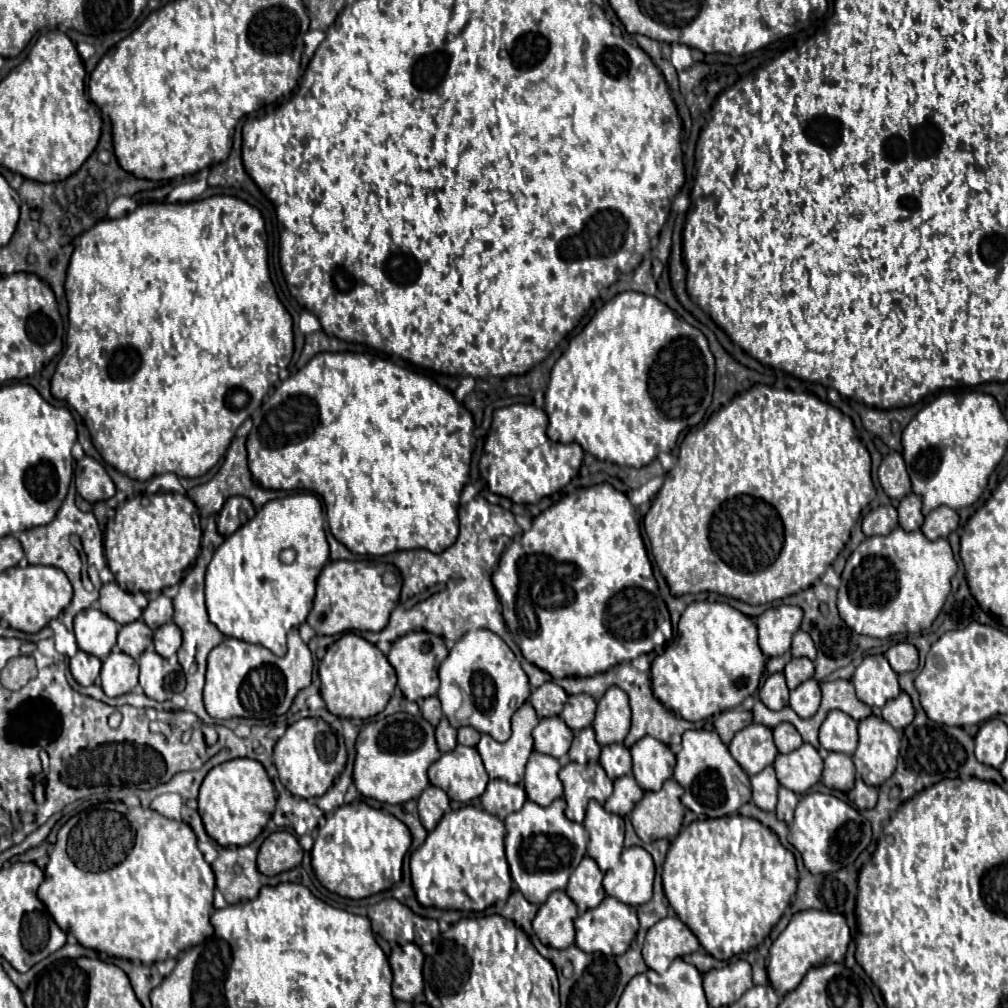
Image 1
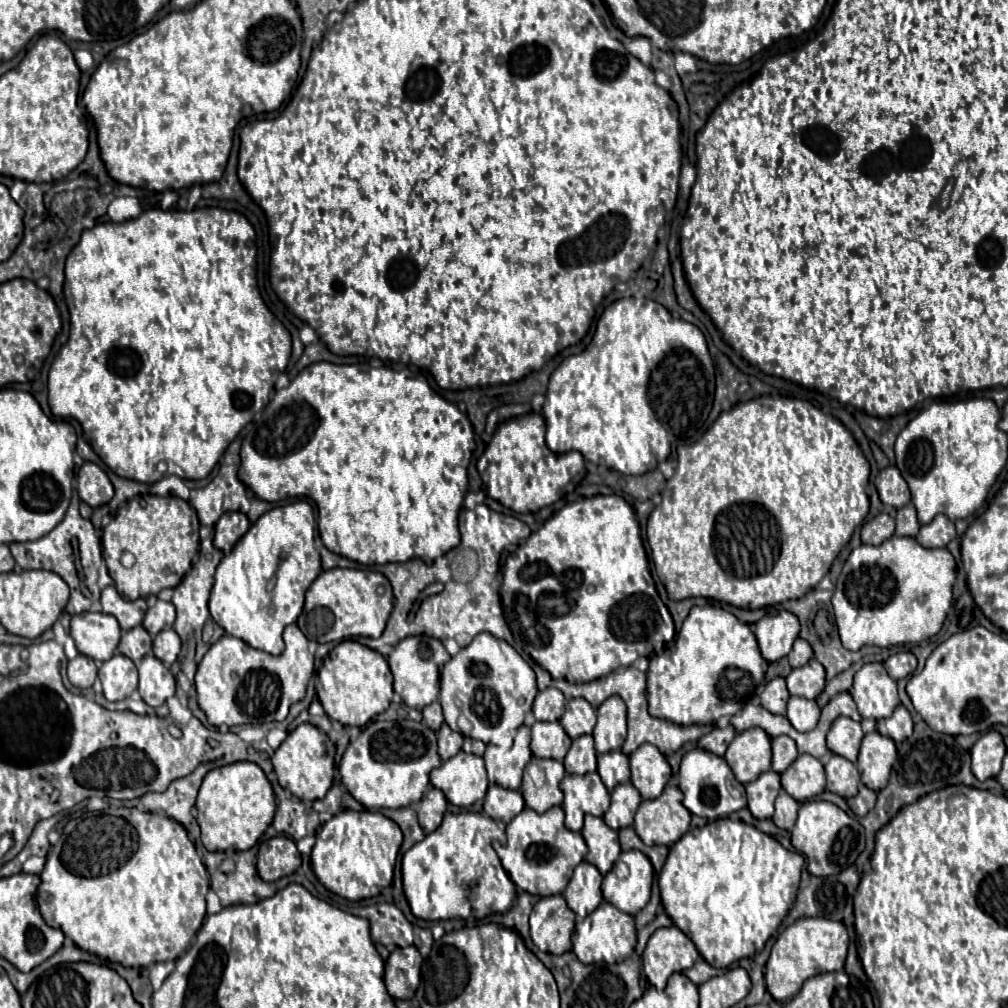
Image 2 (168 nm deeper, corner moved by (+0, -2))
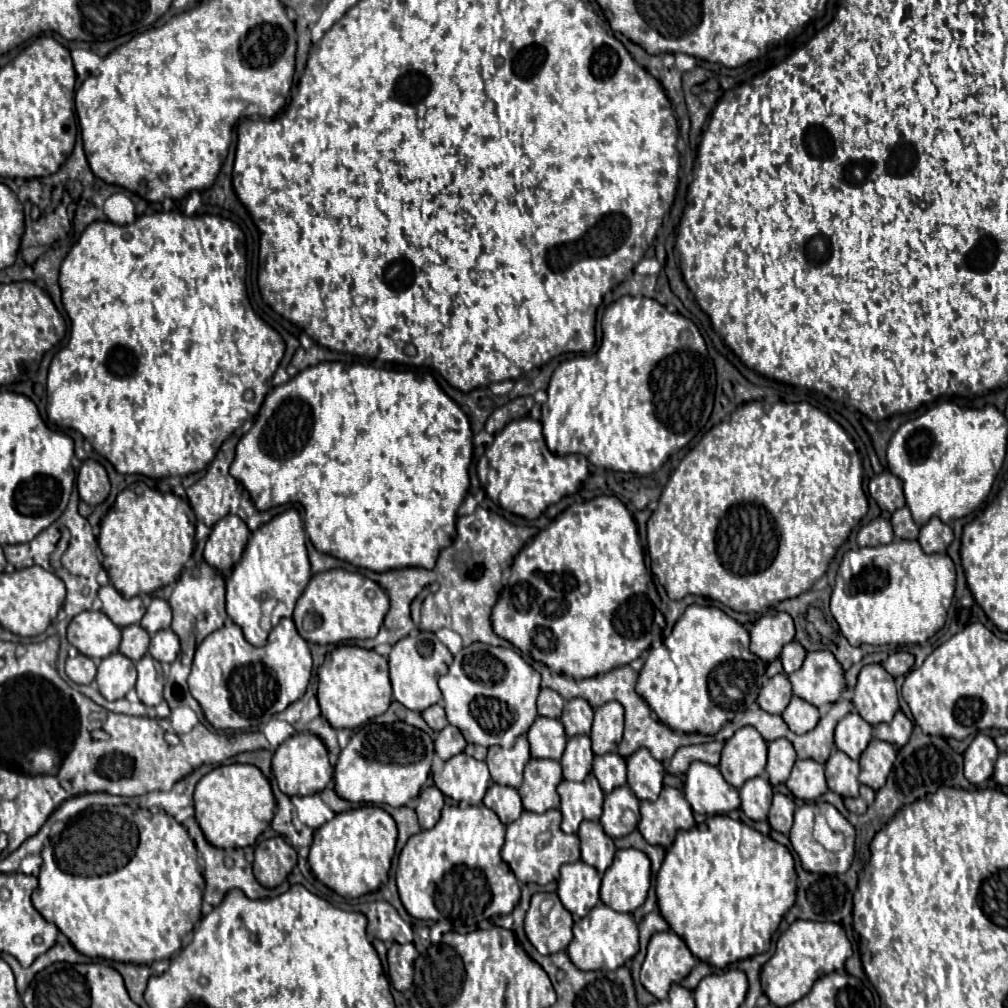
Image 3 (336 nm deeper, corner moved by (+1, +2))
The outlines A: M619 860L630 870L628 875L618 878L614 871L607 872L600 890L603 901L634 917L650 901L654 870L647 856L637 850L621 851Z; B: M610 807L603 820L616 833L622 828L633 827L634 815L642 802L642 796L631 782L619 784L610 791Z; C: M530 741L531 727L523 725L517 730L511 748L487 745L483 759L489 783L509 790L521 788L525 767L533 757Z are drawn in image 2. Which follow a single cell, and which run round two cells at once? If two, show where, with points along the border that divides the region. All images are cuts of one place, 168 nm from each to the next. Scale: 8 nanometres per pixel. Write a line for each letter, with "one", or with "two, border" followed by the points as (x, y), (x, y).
A: one
B: one
C: one

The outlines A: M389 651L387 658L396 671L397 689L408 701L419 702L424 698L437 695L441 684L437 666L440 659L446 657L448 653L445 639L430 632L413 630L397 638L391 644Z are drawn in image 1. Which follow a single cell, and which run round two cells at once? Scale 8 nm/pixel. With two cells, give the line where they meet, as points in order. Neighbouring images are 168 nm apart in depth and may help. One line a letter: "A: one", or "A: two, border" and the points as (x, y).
A: one

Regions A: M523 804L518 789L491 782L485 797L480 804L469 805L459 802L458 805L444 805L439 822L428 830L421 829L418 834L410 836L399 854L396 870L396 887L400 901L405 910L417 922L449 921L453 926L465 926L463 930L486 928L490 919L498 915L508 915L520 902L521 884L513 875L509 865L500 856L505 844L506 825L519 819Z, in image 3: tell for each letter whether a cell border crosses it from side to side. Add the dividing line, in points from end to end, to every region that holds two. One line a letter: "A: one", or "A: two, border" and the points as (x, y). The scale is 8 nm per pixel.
A: two, border (482, 803), (494, 813), (505, 825)

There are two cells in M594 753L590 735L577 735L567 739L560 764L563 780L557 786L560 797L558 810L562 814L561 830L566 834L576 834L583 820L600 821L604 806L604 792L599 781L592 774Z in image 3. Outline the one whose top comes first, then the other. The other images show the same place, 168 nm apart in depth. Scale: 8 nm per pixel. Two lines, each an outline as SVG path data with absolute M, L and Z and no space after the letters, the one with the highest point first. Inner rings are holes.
M577 735L567 739L560 764L563 778L574 782L586 779L592 773L594 753L590 735Z
M590 773L580 782L563 779L557 786L557 792L560 797L558 810L562 814L563 832L576 834L583 820L600 821L604 792L594 774Z

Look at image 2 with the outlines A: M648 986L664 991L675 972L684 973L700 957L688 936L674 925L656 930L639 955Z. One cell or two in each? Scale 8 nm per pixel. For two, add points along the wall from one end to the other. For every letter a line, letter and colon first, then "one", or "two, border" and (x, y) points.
A: one

